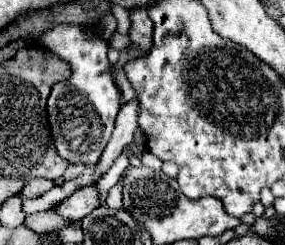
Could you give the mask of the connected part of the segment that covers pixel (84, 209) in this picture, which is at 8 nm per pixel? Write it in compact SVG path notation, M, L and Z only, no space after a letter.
M90 185L90 187L74 191L68 199L64 199L58 205L58 215L66 217L66 219L82 219L100 205L102 205L102 201L98 195L98 187Z

